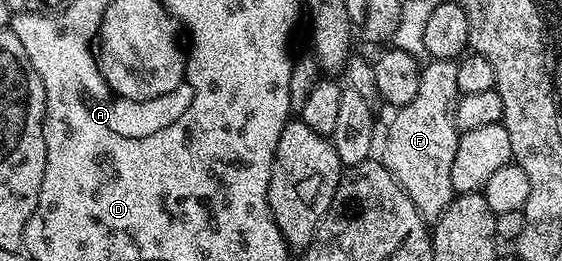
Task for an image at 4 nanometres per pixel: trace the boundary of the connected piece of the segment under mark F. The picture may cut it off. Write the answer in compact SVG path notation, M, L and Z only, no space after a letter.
M429 60L420 70L418 91L414 99L397 108L384 137L382 160L386 171L400 184L400 190L414 203L425 222L440 220L451 203L454 190L450 183L450 170L454 167L454 151L458 151L461 132L456 127L454 111L458 91L456 61Z

